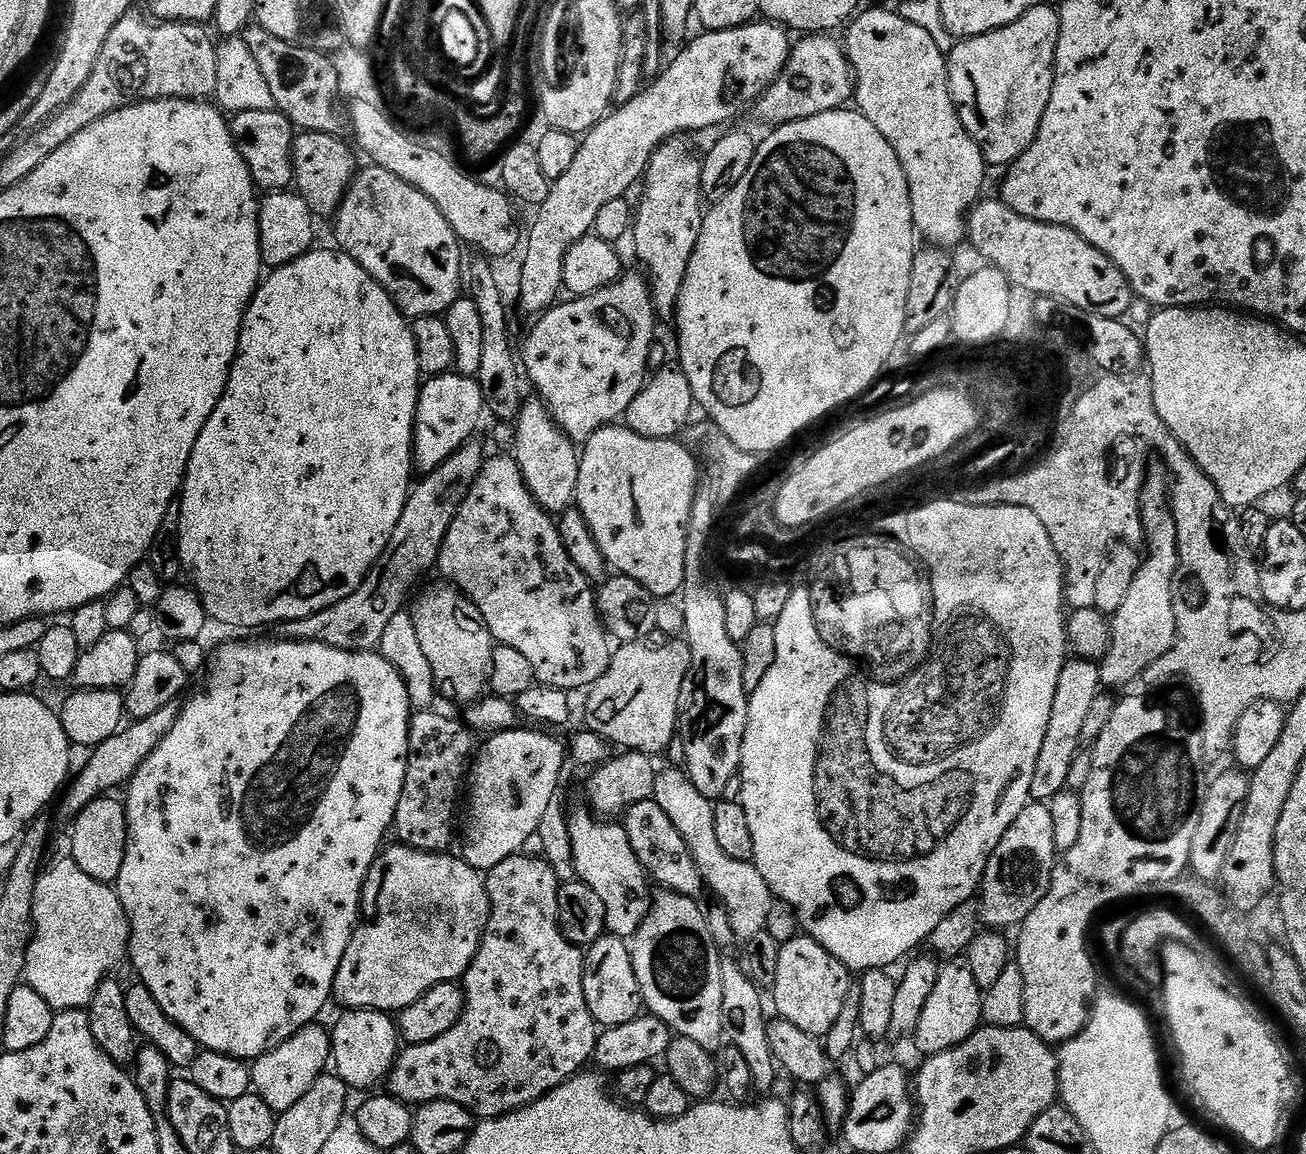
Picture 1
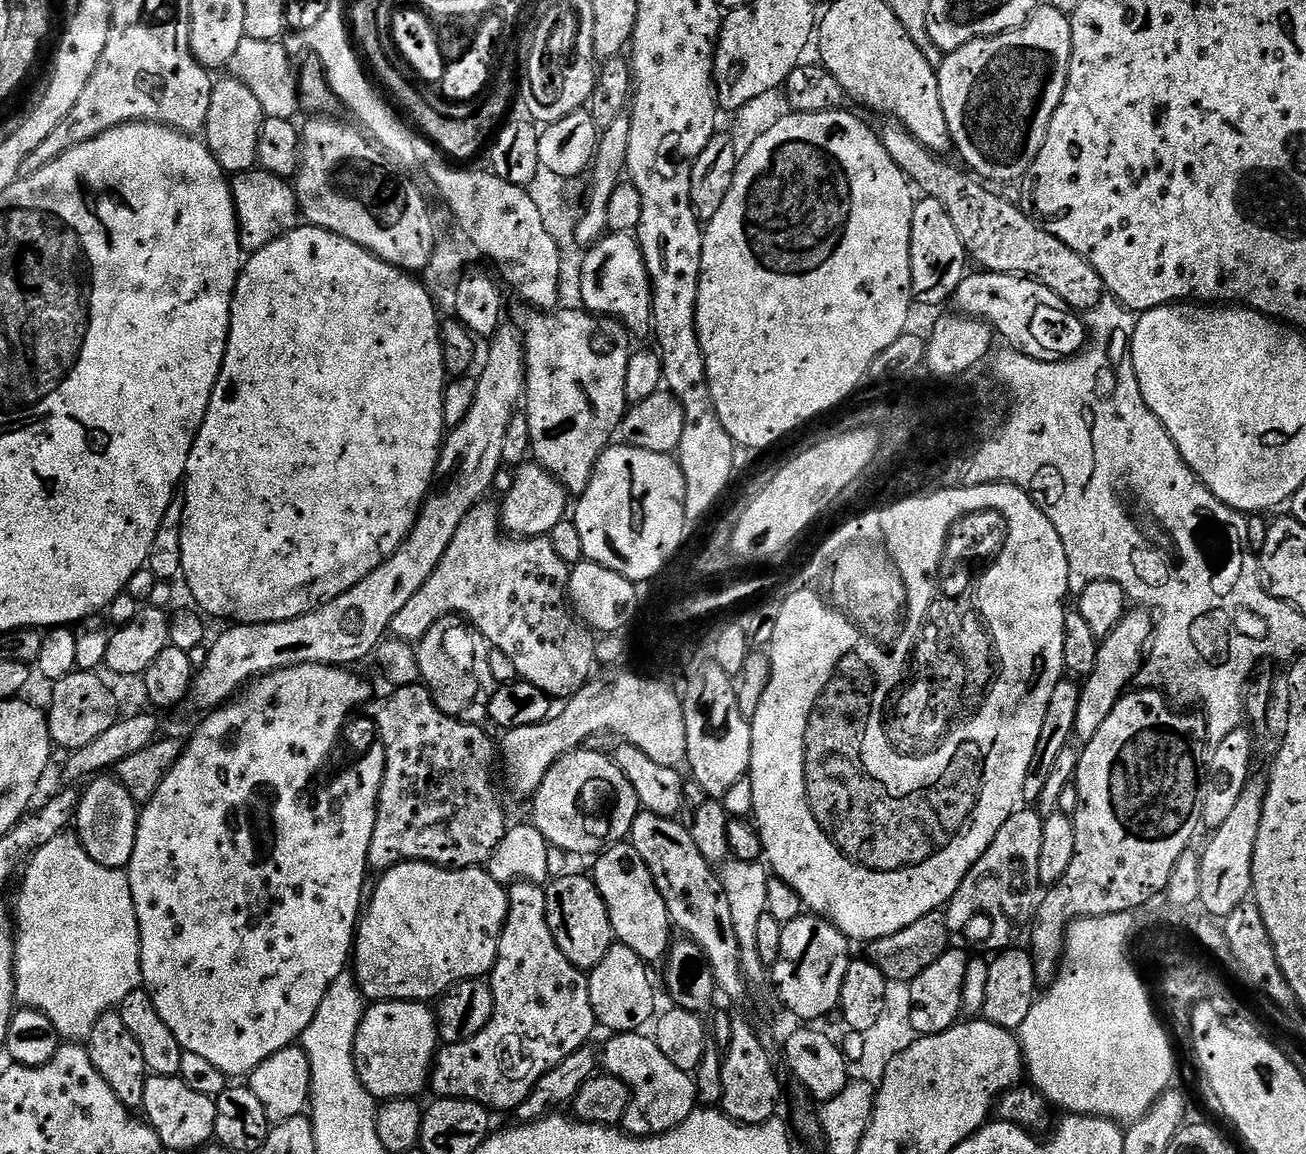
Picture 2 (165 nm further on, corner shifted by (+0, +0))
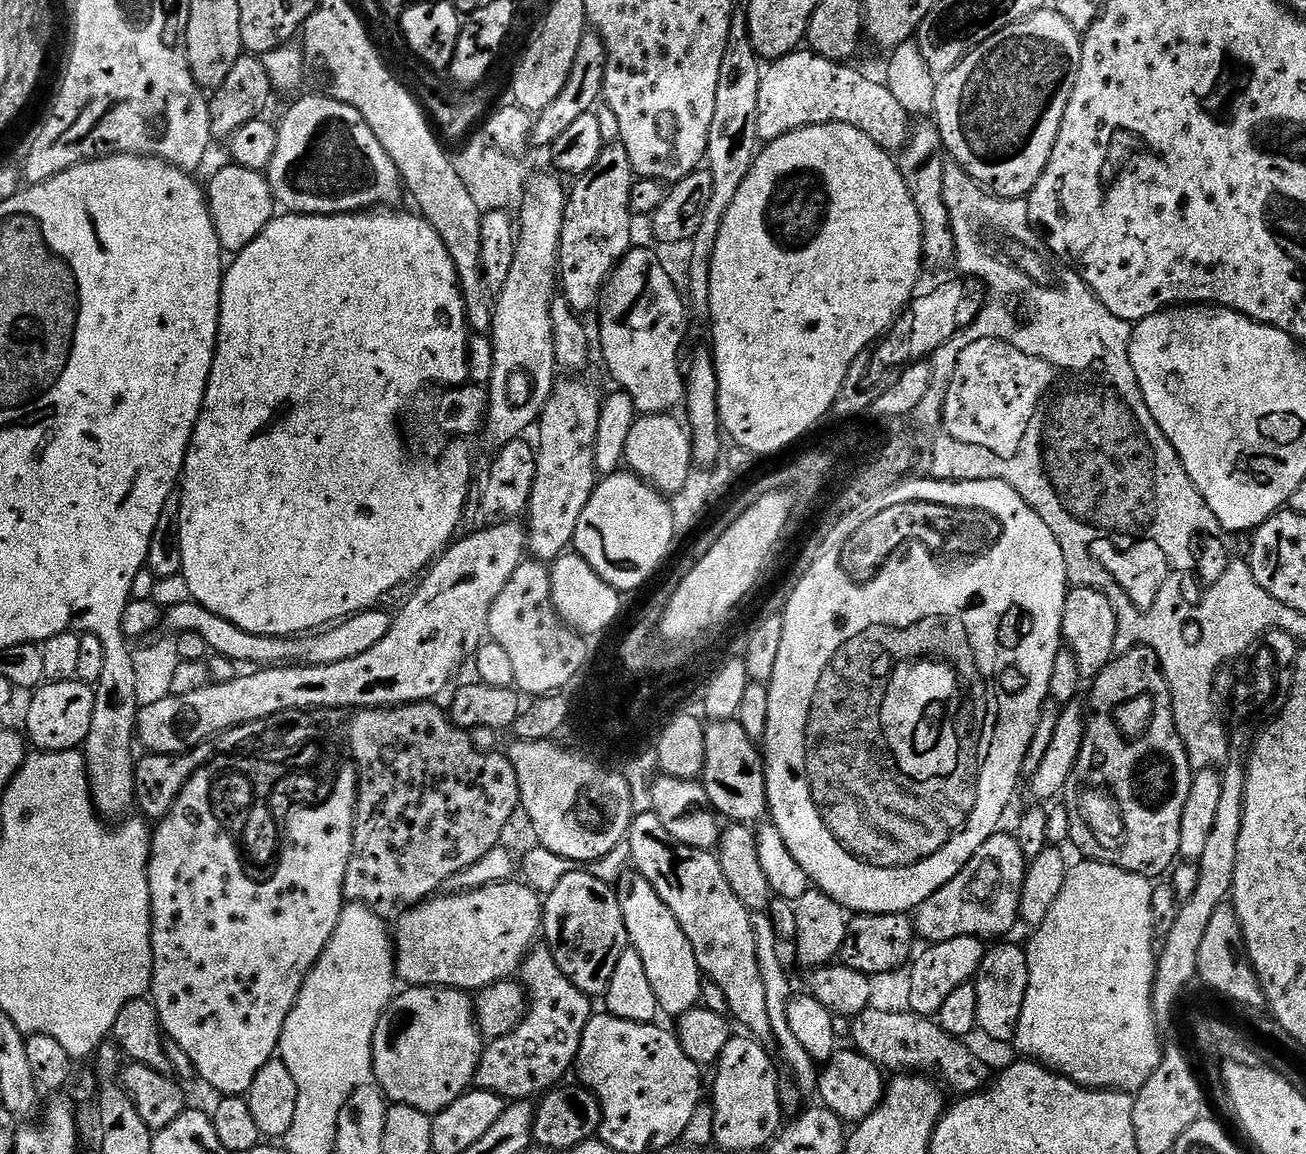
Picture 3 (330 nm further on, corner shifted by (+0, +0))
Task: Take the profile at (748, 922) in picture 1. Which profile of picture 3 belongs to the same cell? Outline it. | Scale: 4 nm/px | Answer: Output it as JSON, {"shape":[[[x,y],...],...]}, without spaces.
{"shape":[[[760,914],[753,919],[752,925],[754,946],[758,954],[758,970],[762,974],[762,982],[766,982],[766,1010],[770,1014],[772,1040],[780,1047],[779,1059],[781,1061],[784,1059],[788,1063],[788,1068],[792,1071],[791,1079],[799,1086],[801,1093],[815,1093],[820,1082],[817,1061],[812,1060],[810,1054],[806,1054],[806,1049],[798,1042],[798,1038],[794,1038],[794,1033],[790,1030],[790,1021],[786,1019],[786,1006],[792,1001],[794,989],[792,989],[792,980],[784,970],[783,962],[780,961],[780,952],[776,949],[778,941],[772,919],[767,914]]]}

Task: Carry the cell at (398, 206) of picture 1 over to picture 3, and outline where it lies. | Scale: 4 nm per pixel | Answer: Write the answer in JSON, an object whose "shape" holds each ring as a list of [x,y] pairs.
{"shape":[[[327,94],[304,96],[285,114],[284,121],[279,121],[276,133],[278,134],[278,147],[274,150],[274,158],[270,158],[270,166],[266,175],[268,185],[272,187],[272,197],[275,198],[277,205],[281,209],[302,216],[337,216],[343,212],[362,212],[365,210],[376,210],[381,206],[399,205],[396,203],[400,200],[400,192],[402,196],[402,181],[398,170],[394,166],[394,162],[390,162],[390,154],[386,154],[386,150],[382,150],[382,142],[378,142],[374,130],[370,130],[370,126],[366,126],[362,114],[358,114],[358,110],[354,110],[354,106],[346,106],[342,102],[333,100]]]}

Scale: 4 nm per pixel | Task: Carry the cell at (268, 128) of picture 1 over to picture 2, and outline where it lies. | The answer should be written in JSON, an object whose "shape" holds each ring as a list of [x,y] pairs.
{"shape":[[[233,78],[217,79],[213,83],[210,114],[206,114],[202,136],[214,158],[224,167],[225,173],[251,172],[257,167],[258,140],[265,119],[262,103],[258,102],[250,87]]]}

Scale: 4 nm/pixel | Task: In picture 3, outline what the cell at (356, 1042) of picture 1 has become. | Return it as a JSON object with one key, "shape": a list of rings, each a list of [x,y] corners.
{"shape":[[[412,986],[404,991],[408,992],[401,991],[393,999],[376,1027],[372,1043],[374,1074],[385,1097],[392,1104],[414,1106],[414,1110],[422,1110],[422,1114],[433,1117],[473,1087],[486,1041],[476,1024],[473,997],[467,991],[423,986]]]}

